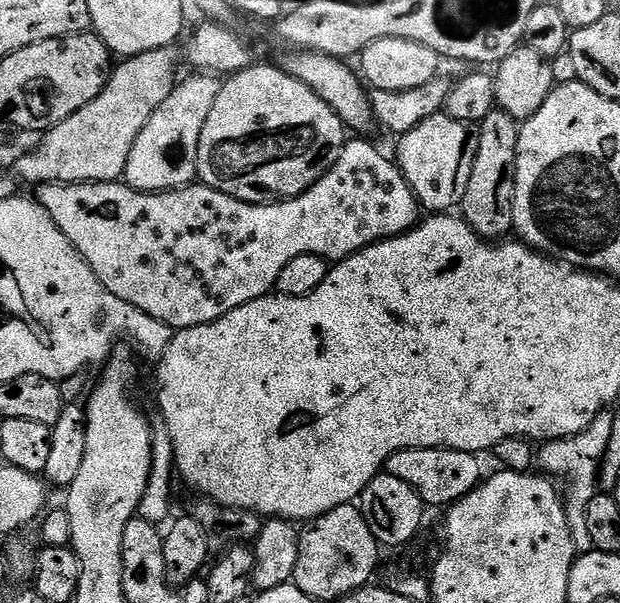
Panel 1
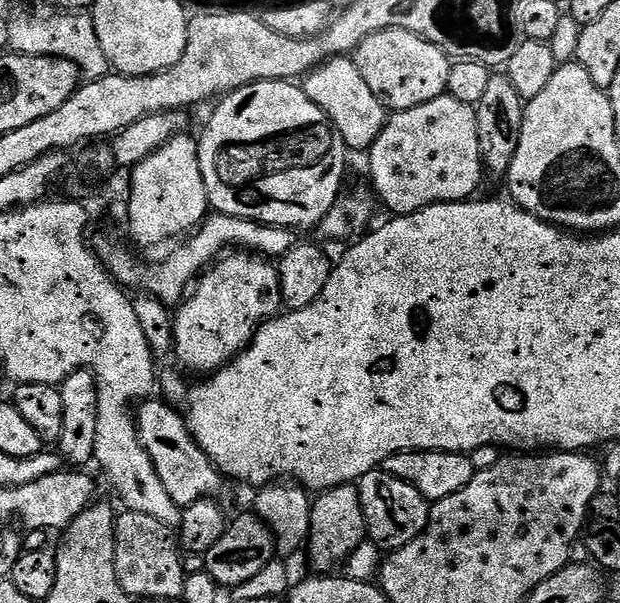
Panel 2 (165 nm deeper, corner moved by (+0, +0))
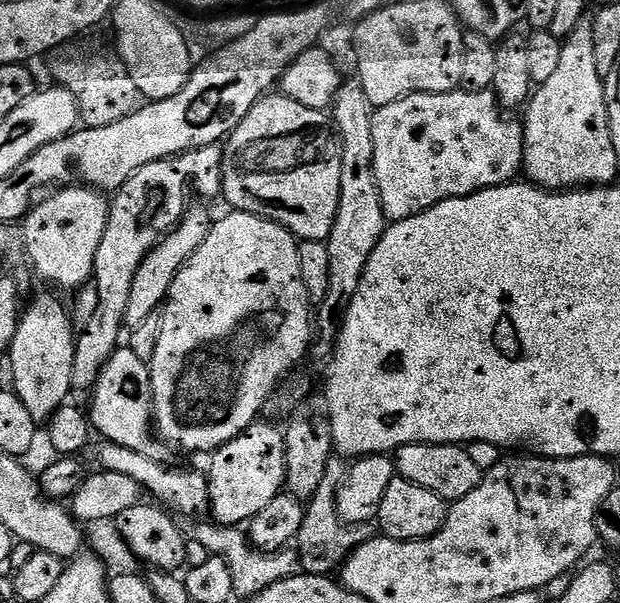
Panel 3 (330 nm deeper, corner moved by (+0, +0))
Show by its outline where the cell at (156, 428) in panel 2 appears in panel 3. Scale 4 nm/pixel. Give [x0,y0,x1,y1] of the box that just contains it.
[90,346,166,461]

